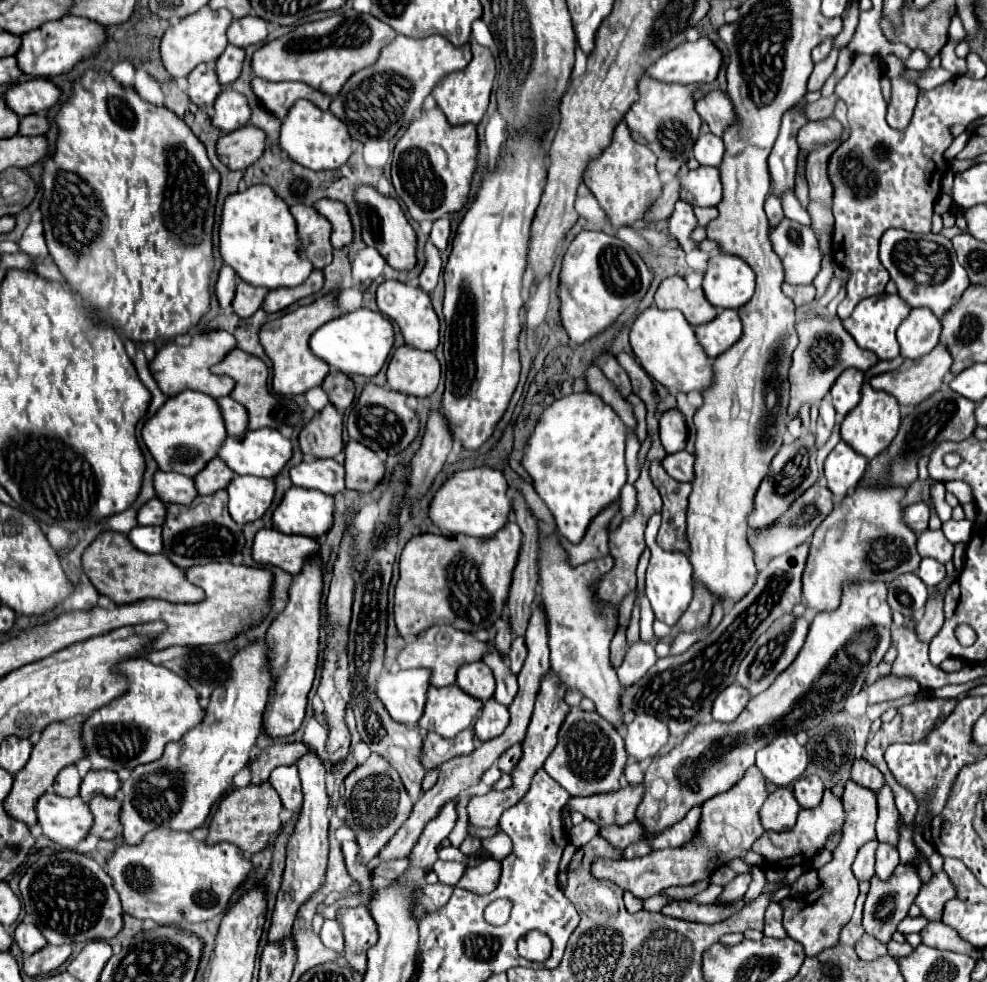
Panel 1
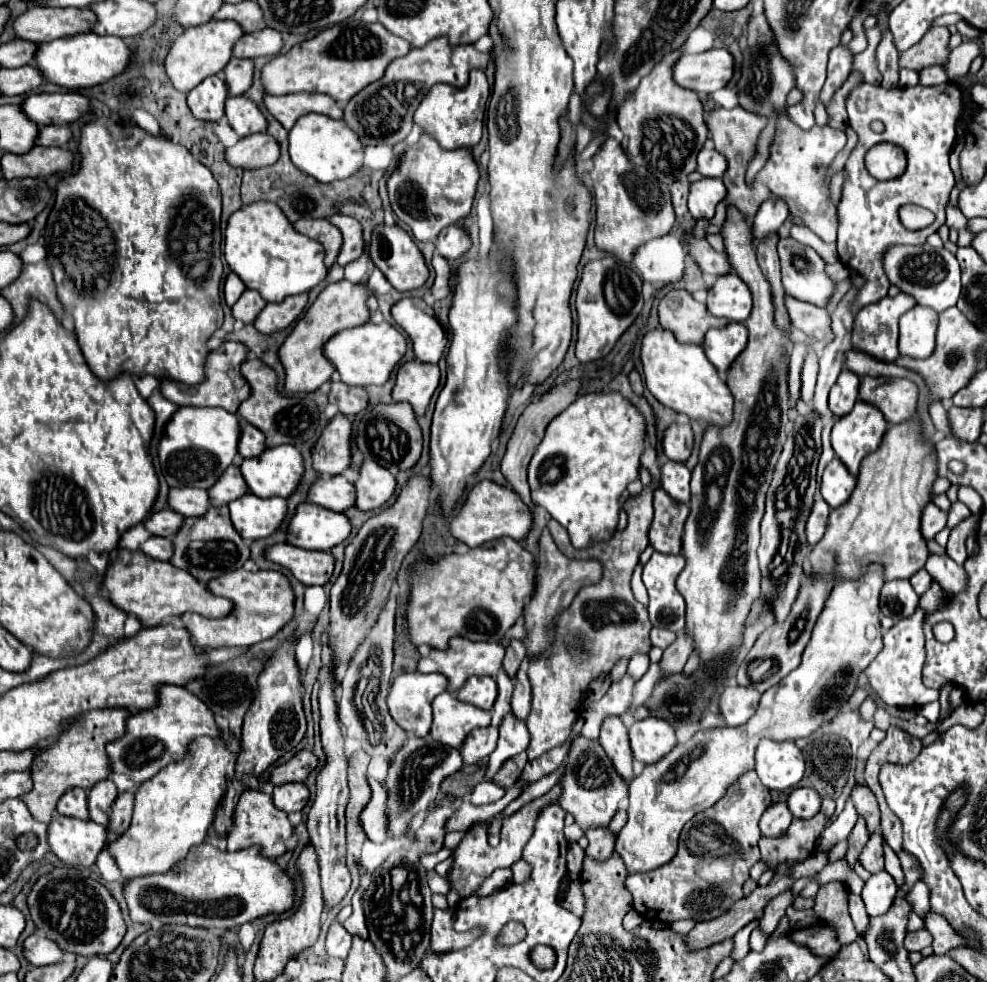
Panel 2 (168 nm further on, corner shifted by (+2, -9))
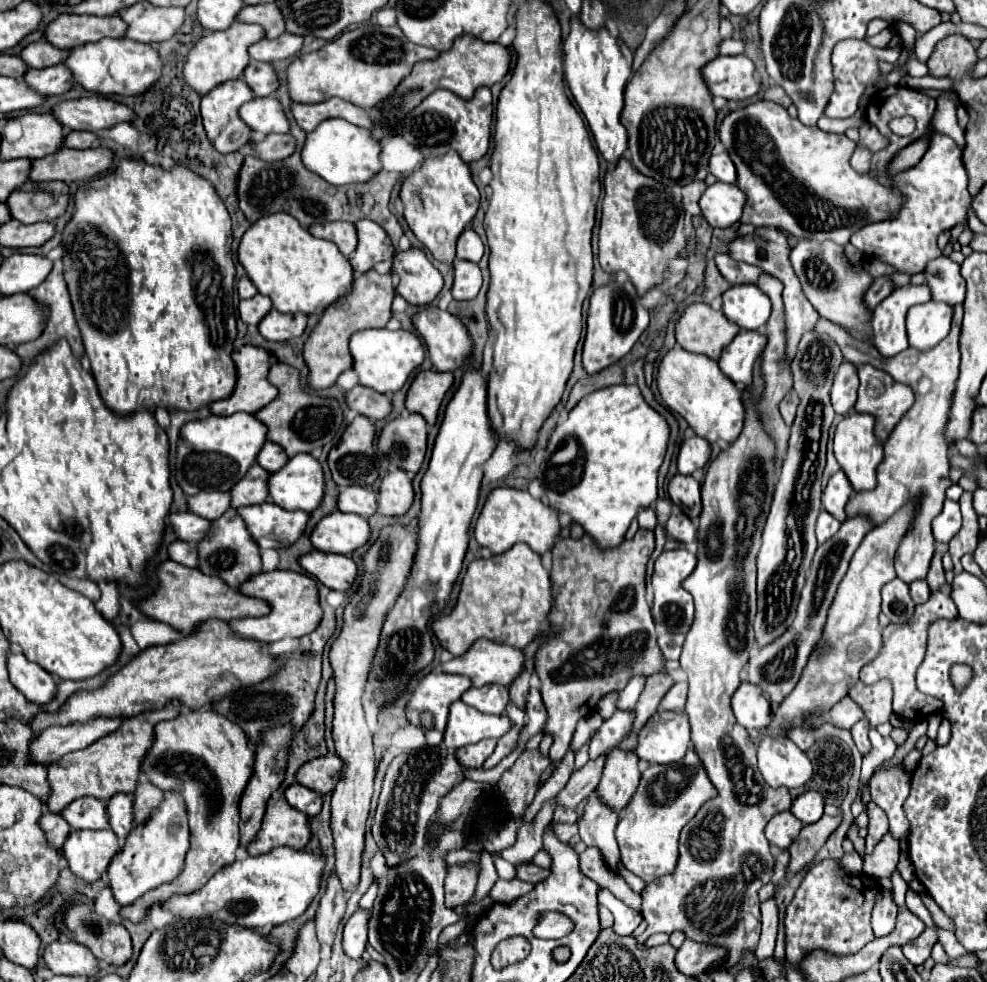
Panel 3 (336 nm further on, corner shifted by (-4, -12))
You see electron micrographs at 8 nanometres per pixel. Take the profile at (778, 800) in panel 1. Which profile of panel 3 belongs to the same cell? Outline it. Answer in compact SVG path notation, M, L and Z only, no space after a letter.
M780 812L776 814L768 824L766 824L766 838L772 846L778 848L788 848L788 844L792 844L792 840L798 836L800 828L804 824L790 812Z

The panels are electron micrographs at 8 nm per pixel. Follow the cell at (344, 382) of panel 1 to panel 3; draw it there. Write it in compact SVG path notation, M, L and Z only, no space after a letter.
M354 386L352 390L348 390L346 404L350 410L374 420L386 418L392 408L390 398L386 394L372 392L372 388L364 388L364 386Z

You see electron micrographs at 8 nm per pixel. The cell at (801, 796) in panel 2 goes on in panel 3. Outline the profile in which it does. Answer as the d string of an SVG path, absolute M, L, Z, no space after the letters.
M806 790L806 792L802 792L802 794L792 802L790 812L792 812L798 820L802 820L804 824L818 822L820 816L824 814L824 798L822 798L820 792Z

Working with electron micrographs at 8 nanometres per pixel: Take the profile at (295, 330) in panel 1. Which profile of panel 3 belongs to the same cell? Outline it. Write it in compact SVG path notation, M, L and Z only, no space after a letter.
M368 270L354 278L352 290L342 300L336 300L334 304L324 310L320 322L310 332L308 340L304 342L302 356L308 366L308 386L314 390L330 388L336 378L352 366L352 356L348 350L348 340L354 332L366 330L366 328L384 328L386 322L392 316L392 298L394 298L394 280L392 274L378 274L376 270Z

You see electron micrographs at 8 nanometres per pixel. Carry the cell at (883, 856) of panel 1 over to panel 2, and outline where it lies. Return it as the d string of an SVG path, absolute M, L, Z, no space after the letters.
M886 871L872 875L862 889L862 901L866 905L868 917L884 915L894 903L894 897L896 897L896 883L892 875L888 875Z

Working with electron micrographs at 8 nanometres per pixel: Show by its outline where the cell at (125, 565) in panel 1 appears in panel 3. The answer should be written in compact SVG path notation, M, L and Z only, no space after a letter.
M166 560L158 566L158 588L154 590L154 594L150 594L148 598L136 600L134 604L148 618L164 622L184 636L194 632L196 624L210 620L210 618L228 622L234 618L266 616L270 612L270 606L266 602L262 602L258 598L248 598L248 596L240 594L240 590L228 588L222 580L216 580L214 576L204 576L200 570L182 566L172 560Z

